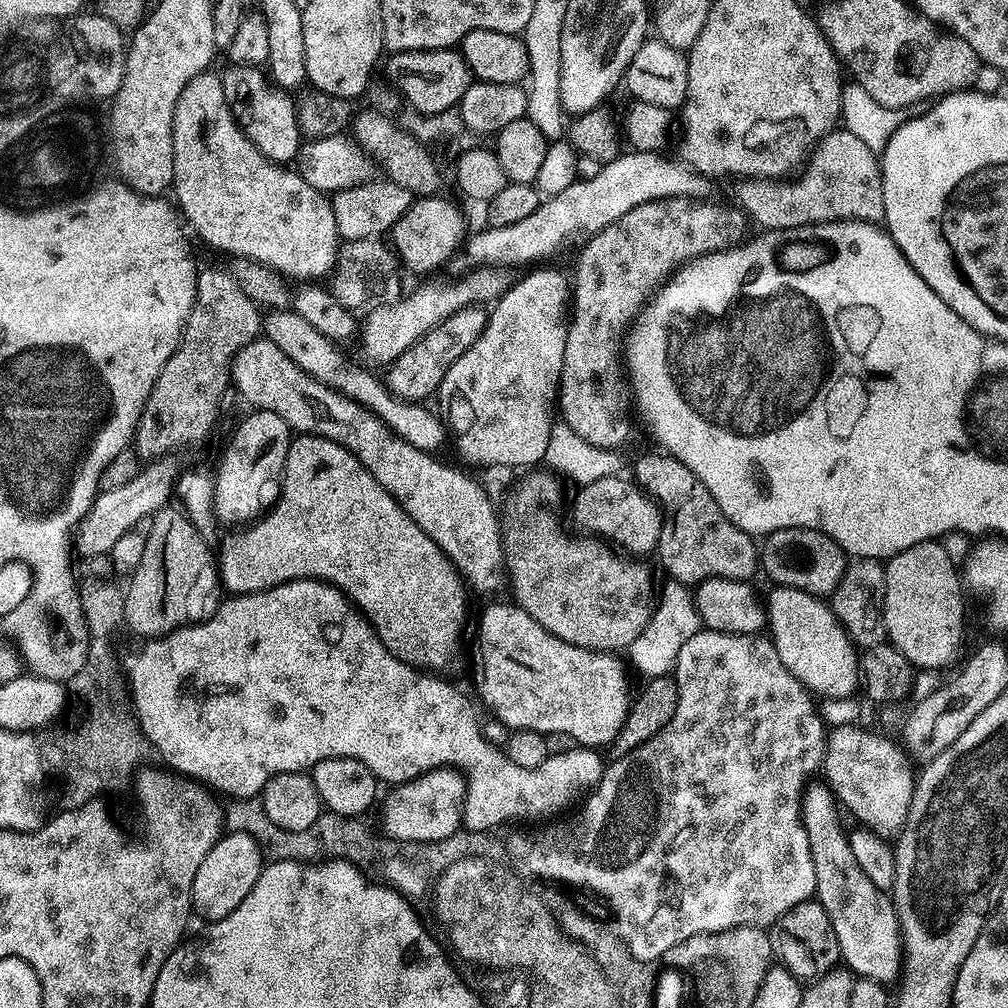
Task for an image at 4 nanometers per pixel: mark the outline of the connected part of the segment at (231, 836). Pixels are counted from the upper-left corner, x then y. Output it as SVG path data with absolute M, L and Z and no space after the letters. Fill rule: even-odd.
M229 831L221 835L216 845L206 854L202 866L198 866L198 874L194 874L192 887L192 911L204 922L221 920L230 914L254 890L254 882L258 882L258 874L265 866L264 853L260 851L258 842L250 834Z

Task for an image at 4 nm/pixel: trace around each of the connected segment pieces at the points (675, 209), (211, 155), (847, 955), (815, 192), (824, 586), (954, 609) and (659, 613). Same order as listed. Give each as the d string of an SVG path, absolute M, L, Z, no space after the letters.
M671 196L634 206L630 214L622 214L622 218L591 236L579 249L576 280L574 276L574 307L570 312L558 385L558 412L560 408L564 415L561 416L563 423L568 424L578 438L586 438L590 446L620 450L632 432L632 420L628 417L628 392L624 389L620 364L616 361L616 355L619 352L621 355L622 348L612 343L633 327L649 301L664 287L669 277L679 272L685 264L712 252L725 252L733 242L743 241L740 239L744 236L745 213L739 207L731 208L728 204L707 200L695 196Z
M209 70L190 78L186 90L182 90L178 98L178 106L174 108L172 188L176 192L175 203L187 227L192 227L210 247L231 258L256 260L292 282L323 281L323 276L335 269L342 243L331 199L303 180L299 171L273 164L255 148L232 117L224 93L224 81L214 72Z
M813 783L804 793L802 814L807 837L810 838L810 852L814 858L814 878L816 879L815 899L826 910L830 918L830 926L834 926L834 934L838 938L840 959L851 968L857 977L865 980L877 980L879 984L891 985L891 980L899 981L904 963L904 939L900 936L900 923L896 907L892 904L891 895L885 889L874 886L870 878L866 878L866 870L858 866L858 858L854 858L854 850L848 841L849 833L840 825L838 801L832 795L827 783Z
M833 130L817 145L817 150L813 155L807 170L799 175L797 178L786 178L783 180L749 180L743 179L736 188L736 196L739 207L743 209L745 213L756 224L761 224L761 229L769 232L785 232L791 228L801 228L802 226L810 226L811 224L837 224L840 220L857 220L863 224L879 225L884 219L884 191L882 190L882 174L880 173L880 161L881 157L874 150L870 150L870 146L865 146L860 139L854 134L845 132L843 130Z
M787 528L769 532L758 552L759 567L773 580L773 585L797 588L821 598L831 597L836 591L849 563L849 557L840 549L838 542L809 528Z
M927 540L921 544L910 546L898 554L888 557L884 564L884 630L887 643L893 644L896 649L905 656L917 669L920 668L944 668L947 664L952 664L956 660L956 655L960 652L960 643L964 640L964 592L960 589L962 576L956 573L956 564L952 561L952 556L943 548L943 543L935 540Z
M669 579L664 589L659 589L658 599L652 609L650 622L646 622L646 630L638 634L628 649L629 663L642 674L651 679L669 675L676 666L678 651L694 634L701 631L700 615L696 609L694 592L687 584L679 584L677 580Z

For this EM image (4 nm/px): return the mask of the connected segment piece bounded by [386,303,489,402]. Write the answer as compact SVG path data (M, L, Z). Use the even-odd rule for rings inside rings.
M479 303L468 304L450 314L440 324L435 324L425 336L415 340L414 343L397 360L392 361L387 369L386 383L388 389L398 398L403 400L414 400L417 402L427 401L427 396L432 396L443 389L446 370L478 342L482 330L488 324L487 307L480 308Z

